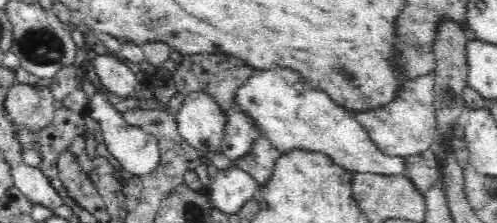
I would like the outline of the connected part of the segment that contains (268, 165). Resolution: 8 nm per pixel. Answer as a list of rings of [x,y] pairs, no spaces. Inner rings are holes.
[[[261,137],[253,141],[249,153],[236,159],[234,165],[249,172],[256,179],[257,185],[261,186],[269,181],[275,161],[281,154],[269,139]]]

